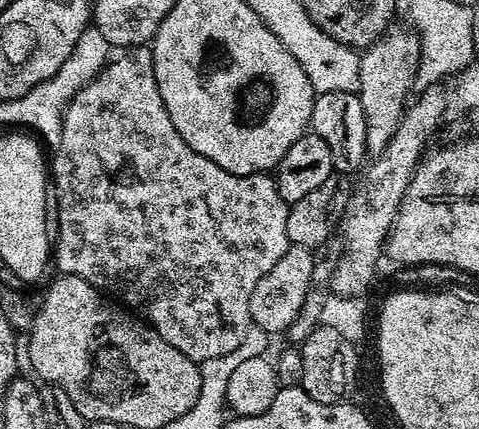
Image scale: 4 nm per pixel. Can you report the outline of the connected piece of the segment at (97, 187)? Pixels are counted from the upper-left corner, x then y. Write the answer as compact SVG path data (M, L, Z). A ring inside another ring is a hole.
M148 45L132 47L128 52L112 59L100 72L82 86L79 93L69 101L63 116L63 136L55 147L51 158L51 186L57 189L57 218L55 214L55 266L61 274L79 276L87 280L96 290L106 295L114 294L126 302L130 311L138 310L144 321L153 330L167 340L183 356L198 364L211 360L215 356L223 356L239 345L239 340L250 328L249 305L251 292L255 292L255 284L275 268L275 263L283 257L283 252L291 245L287 236L287 212L290 203L279 196L276 181L268 173L232 174L219 164L207 160L207 156L199 156L175 132L175 124L171 124L171 116L167 116L167 108L163 104L163 96L159 96L159 88L153 71L153 56Z

